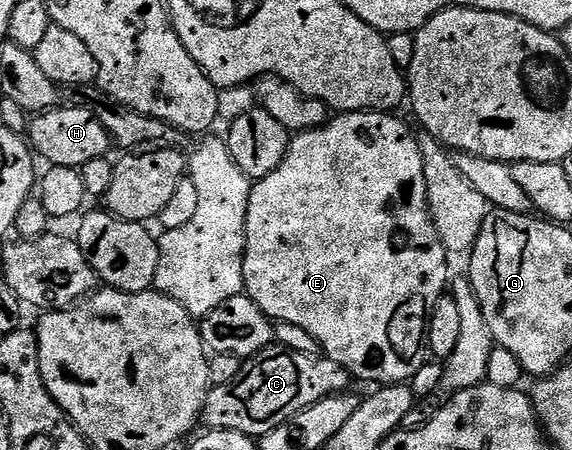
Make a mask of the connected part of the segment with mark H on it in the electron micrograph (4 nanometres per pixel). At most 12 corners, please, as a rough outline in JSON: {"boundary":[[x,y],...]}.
{"boundary":[[58,106],[30,120],[46,165],[79,170],[110,155],[90,107]]}

